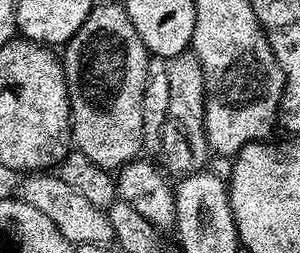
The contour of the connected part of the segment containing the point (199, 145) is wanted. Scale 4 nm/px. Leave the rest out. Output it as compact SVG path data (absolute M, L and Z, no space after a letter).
M191 50L177 56L167 57L167 61L166 75L170 86L170 110L168 120L164 123L162 168L165 173L179 178L201 171L210 158L208 139L204 130L205 75L202 74L202 66L198 62L196 53Z

